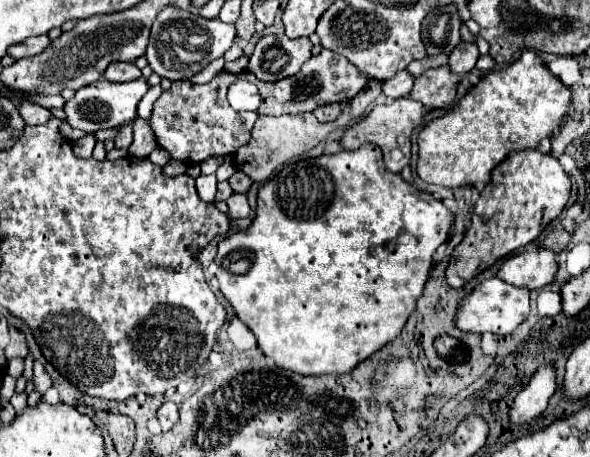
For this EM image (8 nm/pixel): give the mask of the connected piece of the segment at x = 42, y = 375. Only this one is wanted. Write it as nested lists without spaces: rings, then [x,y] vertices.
[[[38,359],[34,361],[34,385],[36,385],[36,391],[40,393],[46,393],[46,389],[52,387],[52,379]]]

